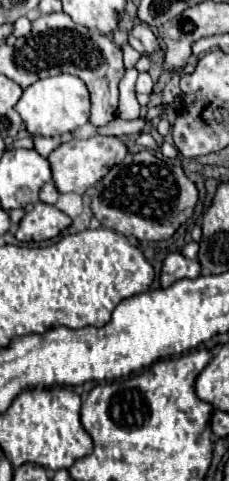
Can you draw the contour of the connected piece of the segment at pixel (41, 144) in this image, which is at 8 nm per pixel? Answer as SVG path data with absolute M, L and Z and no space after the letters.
M36 136L36 138L34 138L34 148L38 150L38 154L48 156L60 142L62 142L62 138L44 138L44 136Z

